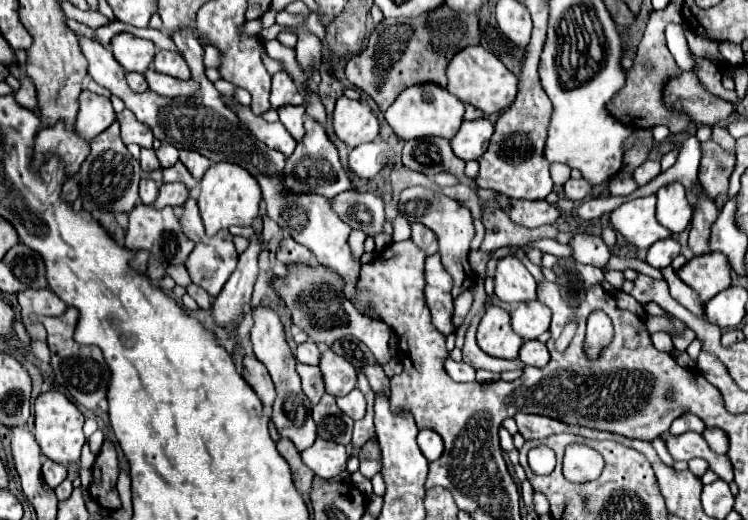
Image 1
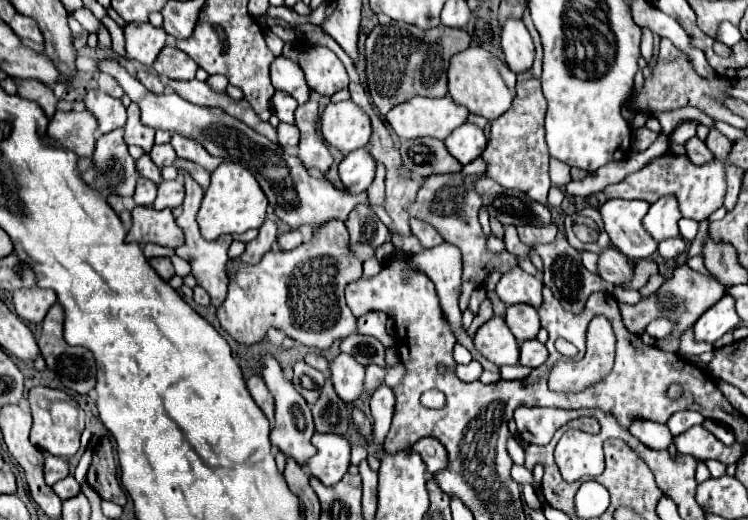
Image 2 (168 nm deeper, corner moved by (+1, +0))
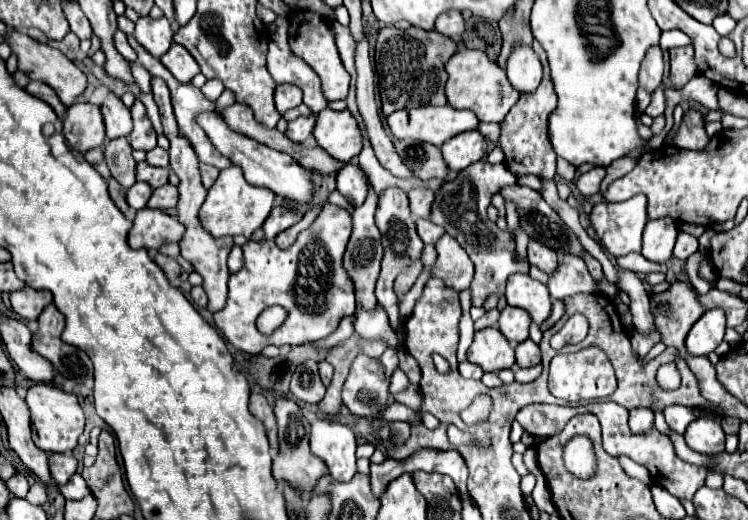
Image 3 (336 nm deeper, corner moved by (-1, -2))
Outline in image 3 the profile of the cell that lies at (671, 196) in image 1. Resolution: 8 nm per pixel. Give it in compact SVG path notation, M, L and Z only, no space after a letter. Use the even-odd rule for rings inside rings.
M648 220L642 236L642 256L650 262L666 262L672 256L676 236L678 228L674 220Z

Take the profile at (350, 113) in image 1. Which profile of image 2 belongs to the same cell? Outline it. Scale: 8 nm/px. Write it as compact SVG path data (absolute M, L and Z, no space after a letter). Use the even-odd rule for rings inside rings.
M352 100L328 104L320 116L322 138L342 154L364 148L370 140L370 120Z

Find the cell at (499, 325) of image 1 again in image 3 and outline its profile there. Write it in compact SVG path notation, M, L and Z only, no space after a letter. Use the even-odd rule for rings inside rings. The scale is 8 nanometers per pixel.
M484 328L478 330L474 336L474 342L468 352L468 360L472 364L478 364L484 372L498 372L502 368L514 366L514 348L498 332L498 328Z

